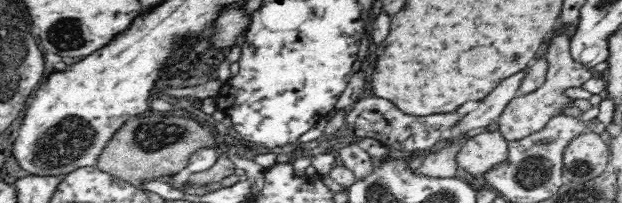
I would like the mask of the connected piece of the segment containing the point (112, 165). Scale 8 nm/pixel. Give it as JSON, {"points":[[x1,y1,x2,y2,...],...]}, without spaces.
{"points":[[149,112,131,116,121,124,111,140,98,156,99,170,141,187,143,180,161,179,161,176,177,174,187,166,189,157,200,148,213,147,216,135,207,128,207,123,199,123,187,116,169,113]]}

